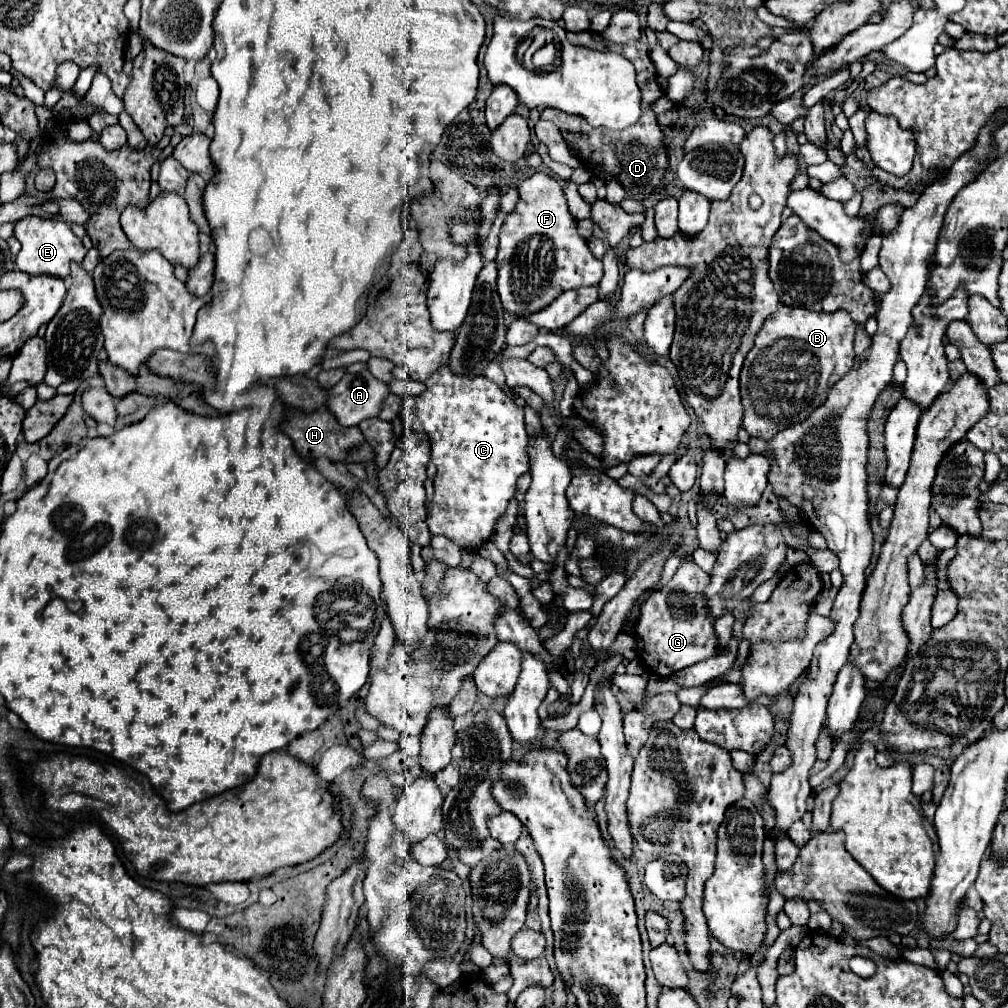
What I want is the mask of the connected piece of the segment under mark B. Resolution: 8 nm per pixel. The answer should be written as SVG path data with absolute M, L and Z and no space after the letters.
M783 307L775 315L769 315L767 321L761 325L759 333L755 335L755 345L747 353L745 363L743 363L743 373L741 373L741 397L743 397L743 409L745 409L743 429L751 437L763 437L763 439L767 439L767 437L773 437L777 431L781 431L785 427L791 427L791 425L795 425L799 421L805 421L805 417L809 417L809 413L813 409L817 409L827 399L827 393L829 393L831 385L835 381L839 381L839 377L843 377L847 371L851 371L851 365L853 365L853 359L855 359L855 353L853 353L855 331L857 331L857 325L851 321L851 317L847 317L847 313L815 313L815 311L807 311L807 309L801 309L801 307L795 307L795 309Z

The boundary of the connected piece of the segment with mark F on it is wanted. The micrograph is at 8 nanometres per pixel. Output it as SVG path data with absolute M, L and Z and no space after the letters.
M535 173L533 177L521 181L519 185L519 203L505 215L503 227L499 233L499 251L497 251L497 293L503 307L515 317L529 317L531 313L543 309L567 289L579 289L597 285L603 277L603 263L595 259L587 247L587 241L577 231L577 221L567 209L567 199L557 179L547 173Z

